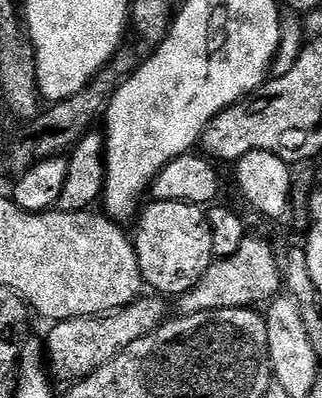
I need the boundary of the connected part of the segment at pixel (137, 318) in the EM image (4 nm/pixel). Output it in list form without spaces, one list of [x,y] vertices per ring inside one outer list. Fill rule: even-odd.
[[[143,296],[137,298],[132,304],[124,306],[119,310],[111,311],[107,315],[98,315],[96,317],[74,317],[66,321],[55,323],[50,329],[51,332],[48,340],[45,341],[45,349],[47,355],[47,363],[49,373],[57,380],[68,380],[72,382],[81,380],[93,371],[98,370],[106,363],[110,363],[113,359],[128,348],[130,344],[134,344],[136,340],[142,339],[146,335],[158,329],[165,323],[166,302],[167,299],[162,296]]]

